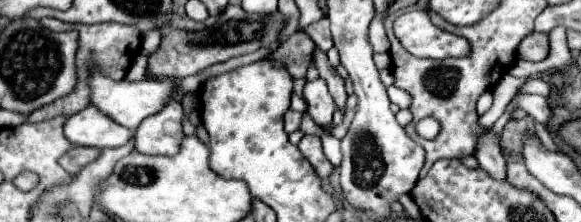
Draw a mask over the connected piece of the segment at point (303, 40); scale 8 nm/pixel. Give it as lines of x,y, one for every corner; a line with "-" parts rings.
292,34
282,46
278,46
270,56
284,62
292,78
306,78
306,70
312,64
312,52
316,44
308,34

